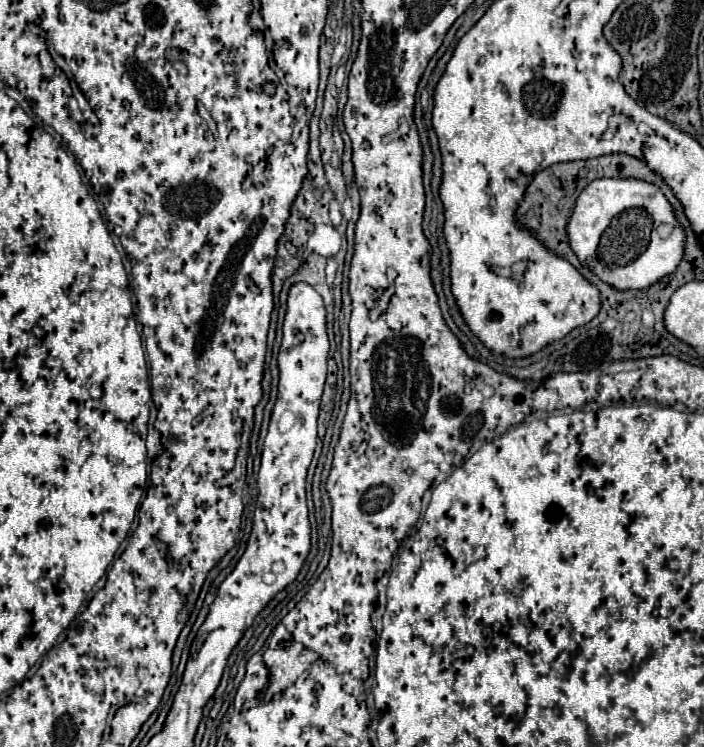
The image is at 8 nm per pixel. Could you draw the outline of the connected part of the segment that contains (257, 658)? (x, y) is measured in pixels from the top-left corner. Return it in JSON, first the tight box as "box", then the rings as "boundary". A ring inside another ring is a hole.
{"box":[227,650,266,715],"boundary":[[[263,650],[255,653],[246,664],[246,678],[244,678],[238,687],[233,703],[227,711],[228,715],[241,710],[246,702],[258,700],[260,692],[266,690],[266,664],[263,660]]]}

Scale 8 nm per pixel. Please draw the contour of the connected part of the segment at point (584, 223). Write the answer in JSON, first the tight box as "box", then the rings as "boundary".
{"box":[566,178,686,290],"boundary":[[[598,178],[590,182],[578,196],[566,230],[570,246],[576,252],[578,260],[584,266],[592,268],[592,272],[598,278],[602,278],[604,282],[608,282],[618,290],[648,288],[662,276],[672,274],[678,268],[680,260],[684,258],[686,234],[674,214],[672,204],[656,184],[638,178]]]}

